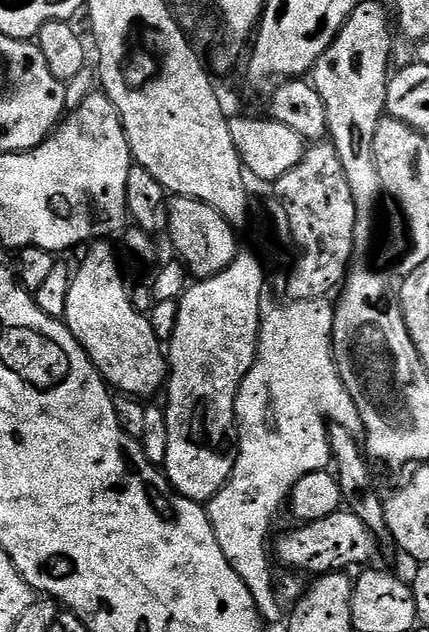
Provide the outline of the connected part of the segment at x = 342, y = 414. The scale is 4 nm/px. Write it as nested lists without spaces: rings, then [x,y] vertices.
[[[318,297],[305,301],[288,299],[285,302],[285,305],[263,310],[256,362],[252,364],[236,392],[236,462],[230,479],[206,505],[210,527],[214,527],[214,539],[218,539],[222,555],[226,555],[230,567],[238,571],[238,579],[246,583],[253,595],[260,595],[264,585],[272,581],[273,562],[270,560],[268,528],[271,527],[276,512],[285,508],[288,496],[298,479],[319,469],[328,469],[333,464],[331,443],[328,441],[329,426],[324,423],[324,417],[329,417],[329,422],[346,427],[352,434],[360,435],[364,431],[362,415],[354,399],[350,399],[336,370],[336,360],[332,358],[332,328],[336,314],[333,302]]]

